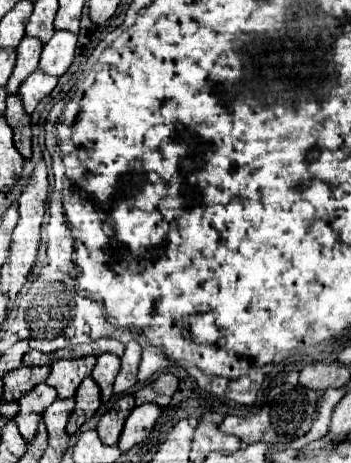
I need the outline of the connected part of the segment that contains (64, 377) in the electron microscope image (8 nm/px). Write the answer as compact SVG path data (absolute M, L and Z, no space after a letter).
M95 356L77 358L77 360L59 360L51 366L51 372L45 382L53 386L61 398L73 396L81 380L91 374L95 360L97 360Z

